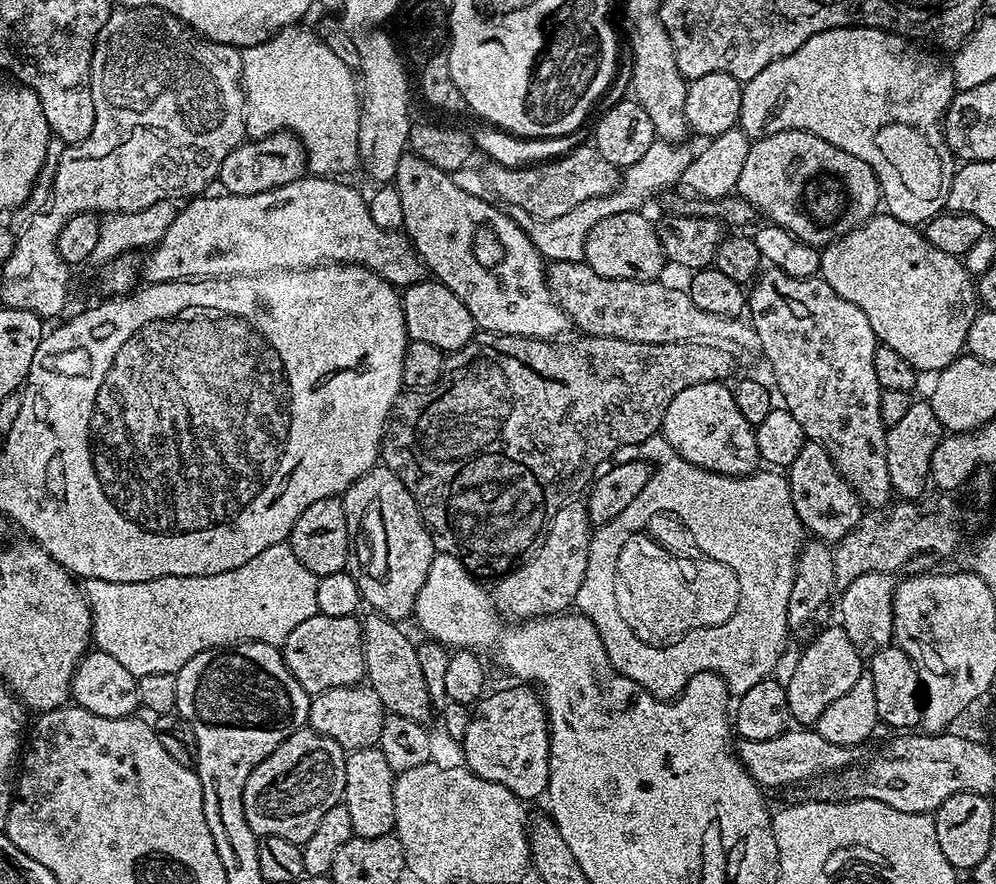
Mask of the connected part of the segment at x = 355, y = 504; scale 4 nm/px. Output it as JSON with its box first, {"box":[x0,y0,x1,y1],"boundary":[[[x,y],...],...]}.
{"box":[342,466,438,622],"boundary":[[[377,466],[355,480],[342,494],[342,499],[350,541],[350,571],[358,582],[363,603],[387,620],[404,622],[407,616],[409,619],[415,613],[418,590],[422,590],[422,582],[426,582],[426,574],[430,574],[430,562],[438,554],[410,490],[406,490],[404,483],[389,468]]]}

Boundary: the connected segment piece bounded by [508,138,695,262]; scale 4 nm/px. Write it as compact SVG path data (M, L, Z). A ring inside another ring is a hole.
M656 139L650 144L650 149L638 158L636 163L625 169L624 180L617 191L602 198L590 198L589 201L580 202L567 214L559 218L546 221L534 218L532 214L518 207L509 208L508 213L513 222L530 237L540 255L547 261L581 261L584 256L586 238L590 230L604 218L610 218L613 214L639 211L651 198L652 191L660 190L672 184L677 185L686 167L693 160L695 153L686 142L672 143L669 140Z

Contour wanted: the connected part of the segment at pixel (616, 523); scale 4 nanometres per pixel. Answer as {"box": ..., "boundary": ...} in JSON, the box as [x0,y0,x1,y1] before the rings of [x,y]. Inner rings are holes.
{"box":[574,443,806,700],"boundary":[[[661,443],[659,447],[650,455],[654,471],[650,482],[642,486],[642,494],[638,494],[638,498],[634,498],[634,502],[630,502],[618,518],[599,525],[593,531],[586,558],[586,578],[582,578],[582,586],[578,586],[574,608],[579,615],[588,616],[590,622],[594,622],[598,638],[602,638],[602,646],[619,672],[644,685],[658,699],[675,700],[688,684],[687,680],[676,678],[670,680],[670,688],[663,688],[660,678],[664,676],[664,668],[668,676],[670,656],[680,647],[666,652],[641,647],[637,635],[618,619],[616,600],[612,600],[612,568],[616,566],[620,540],[624,540],[625,533],[636,525],[643,524],[651,512],[674,510],[687,521],[699,545],[703,545],[709,553],[728,560],[728,564],[740,572],[740,584],[744,584],[744,604],[740,604],[739,615],[724,628],[694,636],[694,640],[704,640],[704,636],[712,638],[714,646],[718,646],[714,654],[728,652],[726,660],[732,656],[742,660],[746,654],[742,668],[746,680],[734,680],[735,695],[739,697],[759,680],[769,679],[784,656],[784,647],[790,641],[786,606],[790,606],[790,586],[794,586],[796,561],[806,532],[794,510],[787,475],[776,470],[757,470],[749,476],[727,476],[686,462],[669,444]]]}

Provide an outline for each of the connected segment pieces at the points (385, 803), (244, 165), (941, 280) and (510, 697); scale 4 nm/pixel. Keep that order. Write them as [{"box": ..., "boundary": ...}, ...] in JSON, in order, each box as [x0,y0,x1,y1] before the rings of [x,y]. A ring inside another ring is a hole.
[{"box":[343,746,396,838],"boundary":[[[379,746],[375,748],[353,748],[344,757],[346,762],[346,786],[343,804],[350,810],[350,826],[353,836],[382,838],[393,835],[396,827],[394,818],[394,782],[396,776],[386,754]]]},{"box":[218,132,306,196],"boundary":[[[275,132],[273,136],[263,136],[260,140],[249,139],[238,145],[220,167],[218,184],[225,193],[234,196],[262,194],[266,190],[274,190],[278,186],[286,186],[300,179],[306,172],[304,144],[291,132]]]},{"box":[819,214,978,374],"boundary":[[[887,214],[871,216],[865,224],[821,251],[819,275],[834,286],[846,302],[854,302],[854,306],[866,314],[877,341],[902,354],[917,373],[937,374],[965,351],[967,332],[978,313],[977,285],[972,273],[964,267],[963,259],[936,249],[919,227],[898,222],[898,218]]]},{"box":[462,686,548,802],"boundary":[[[528,686],[504,688],[501,692],[485,695],[472,712],[470,726],[462,741],[464,760],[469,772],[478,778],[498,782],[514,793],[519,800],[531,802],[548,791],[548,714],[539,691]]]}]

